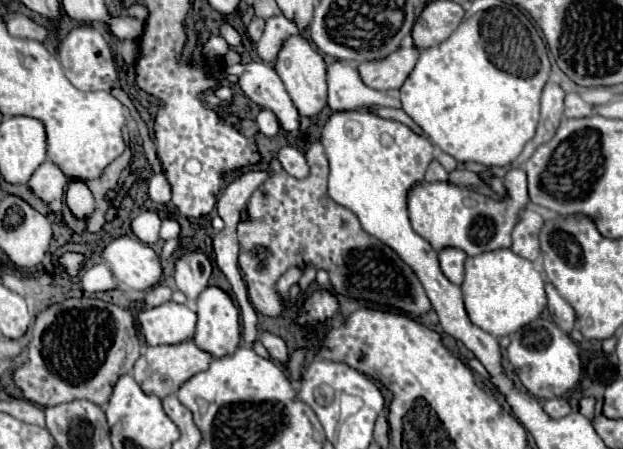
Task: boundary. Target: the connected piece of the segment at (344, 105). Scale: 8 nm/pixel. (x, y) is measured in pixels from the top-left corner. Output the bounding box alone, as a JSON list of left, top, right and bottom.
[327,60,401,112]

